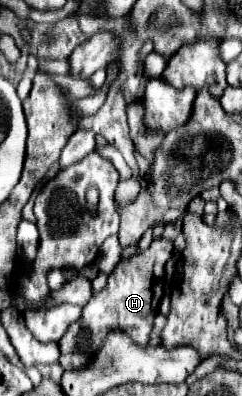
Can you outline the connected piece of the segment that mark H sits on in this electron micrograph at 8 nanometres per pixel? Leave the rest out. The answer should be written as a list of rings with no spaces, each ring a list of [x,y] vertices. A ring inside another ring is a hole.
[[[164,237],[154,239],[152,245],[142,255],[138,255],[136,259],[130,259],[130,261],[120,261],[114,267],[114,271],[108,277],[108,285],[90,297],[90,301],[82,309],[80,319],[76,323],[72,323],[70,329],[66,331],[66,335],[60,339],[60,365],[62,365],[62,369],[86,367],[90,363],[94,351],[82,353],[82,351],[76,351],[76,347],[72,348],[72,345],[74,343],[94,343],[94,349],[96,349],[98,345],[104,343],[104,339],[110,331],[124,331],[140,347],[148,345],[152,321],[154,321],[154,315],[158,311],[160,297],[164,293],[164,289],[162,289],[164,263],[170,259],[172,249],[174,249],[172,241],[168,241]]]

